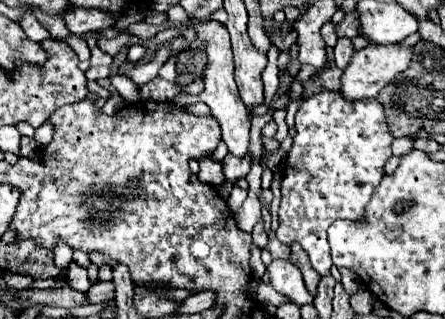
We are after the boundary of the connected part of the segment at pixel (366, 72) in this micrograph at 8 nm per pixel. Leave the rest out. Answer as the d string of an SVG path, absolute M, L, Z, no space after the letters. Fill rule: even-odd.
M368 44L366 48L358 50L352 56L352 62L344 70L342 76L342 94L348 100L358 100L358 98L370 98L376 96L386 84L390 84L402 70L406 70L412 62L412 48L402 46L402 44Z

